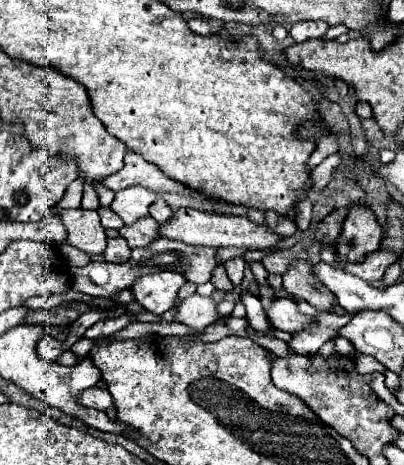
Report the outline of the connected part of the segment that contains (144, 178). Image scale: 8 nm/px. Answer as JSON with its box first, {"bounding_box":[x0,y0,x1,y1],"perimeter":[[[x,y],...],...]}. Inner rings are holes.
{"bounding_box":[103,151,249,215],"perimeter":[[[133,151],[125,153],[125,165],[123,165],[123,169],[117,171],[115,175],[105,177],[103,185],[109,187],[109,189],[113,189],[113,191],[121,191],[121,189],[127,189],[131,185],[141,185],[141,187],[145,187],[145,189],[149,189],[149,191],[153,191],[157,195],[177,193],[181,197],[187,197],[189,201],[213,207],[215,211],[211,211],[211,213],[217,213],[217,215],[247,215],[247,211],[249,211],[243,205],[229,205],[229,203],[205,197],[199,191],[191,191],[183,183],[179,185],[179,181],[169,179],[167,175],[163,175],[159,171],[159,167],[155,167],[149,161],[145,161],[141,155],[137,155]]]}

